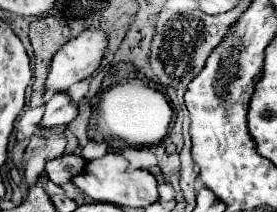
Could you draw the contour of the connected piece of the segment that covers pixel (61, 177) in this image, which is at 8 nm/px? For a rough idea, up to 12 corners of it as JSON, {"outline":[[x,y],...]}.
{"outline":[[63,155],[45,165],[55,185],[69,185],[85,173],[87,161],[79,155]]}

